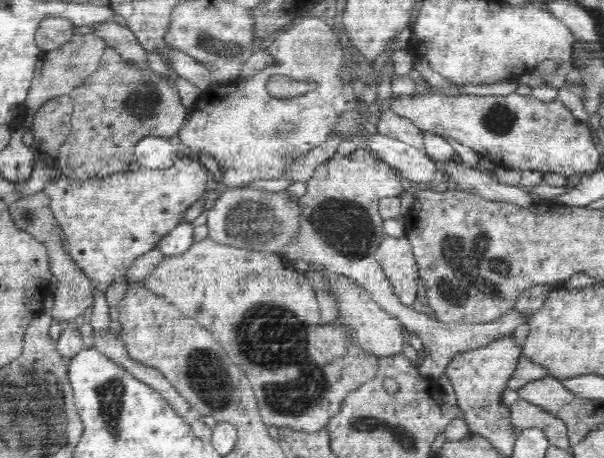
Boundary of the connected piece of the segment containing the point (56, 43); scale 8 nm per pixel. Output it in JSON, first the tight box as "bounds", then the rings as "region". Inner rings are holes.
{"bounds":[35,16,76,52],"region":[[[49,16],[41,22],[35,32],[36,45],[43,52],[61,48],[76,35],[73,27],[74,25],[65,18]]]}

